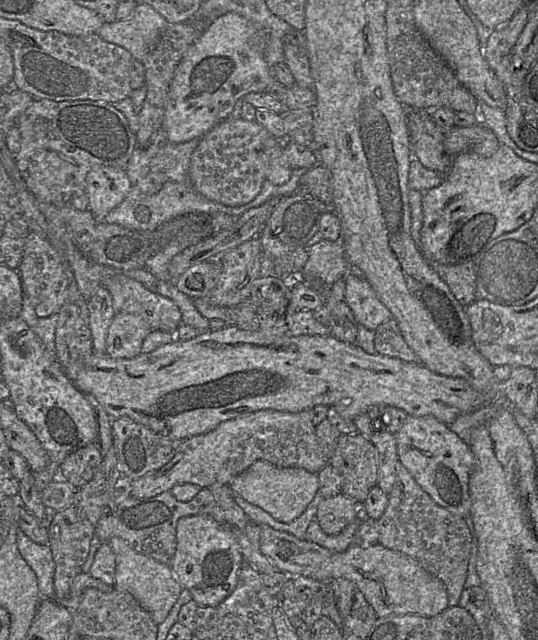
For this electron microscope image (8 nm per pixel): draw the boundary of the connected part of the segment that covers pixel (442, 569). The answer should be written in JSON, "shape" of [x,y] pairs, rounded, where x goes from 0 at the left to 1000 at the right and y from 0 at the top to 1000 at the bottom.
{"shape":[[[743,720],[719,792],[699,819],[704,831],[703,850],[773,875],[796,895],[823,909],[835,947],[851,947],[875,864],[872,827],[862,809],[810,788]]]}

